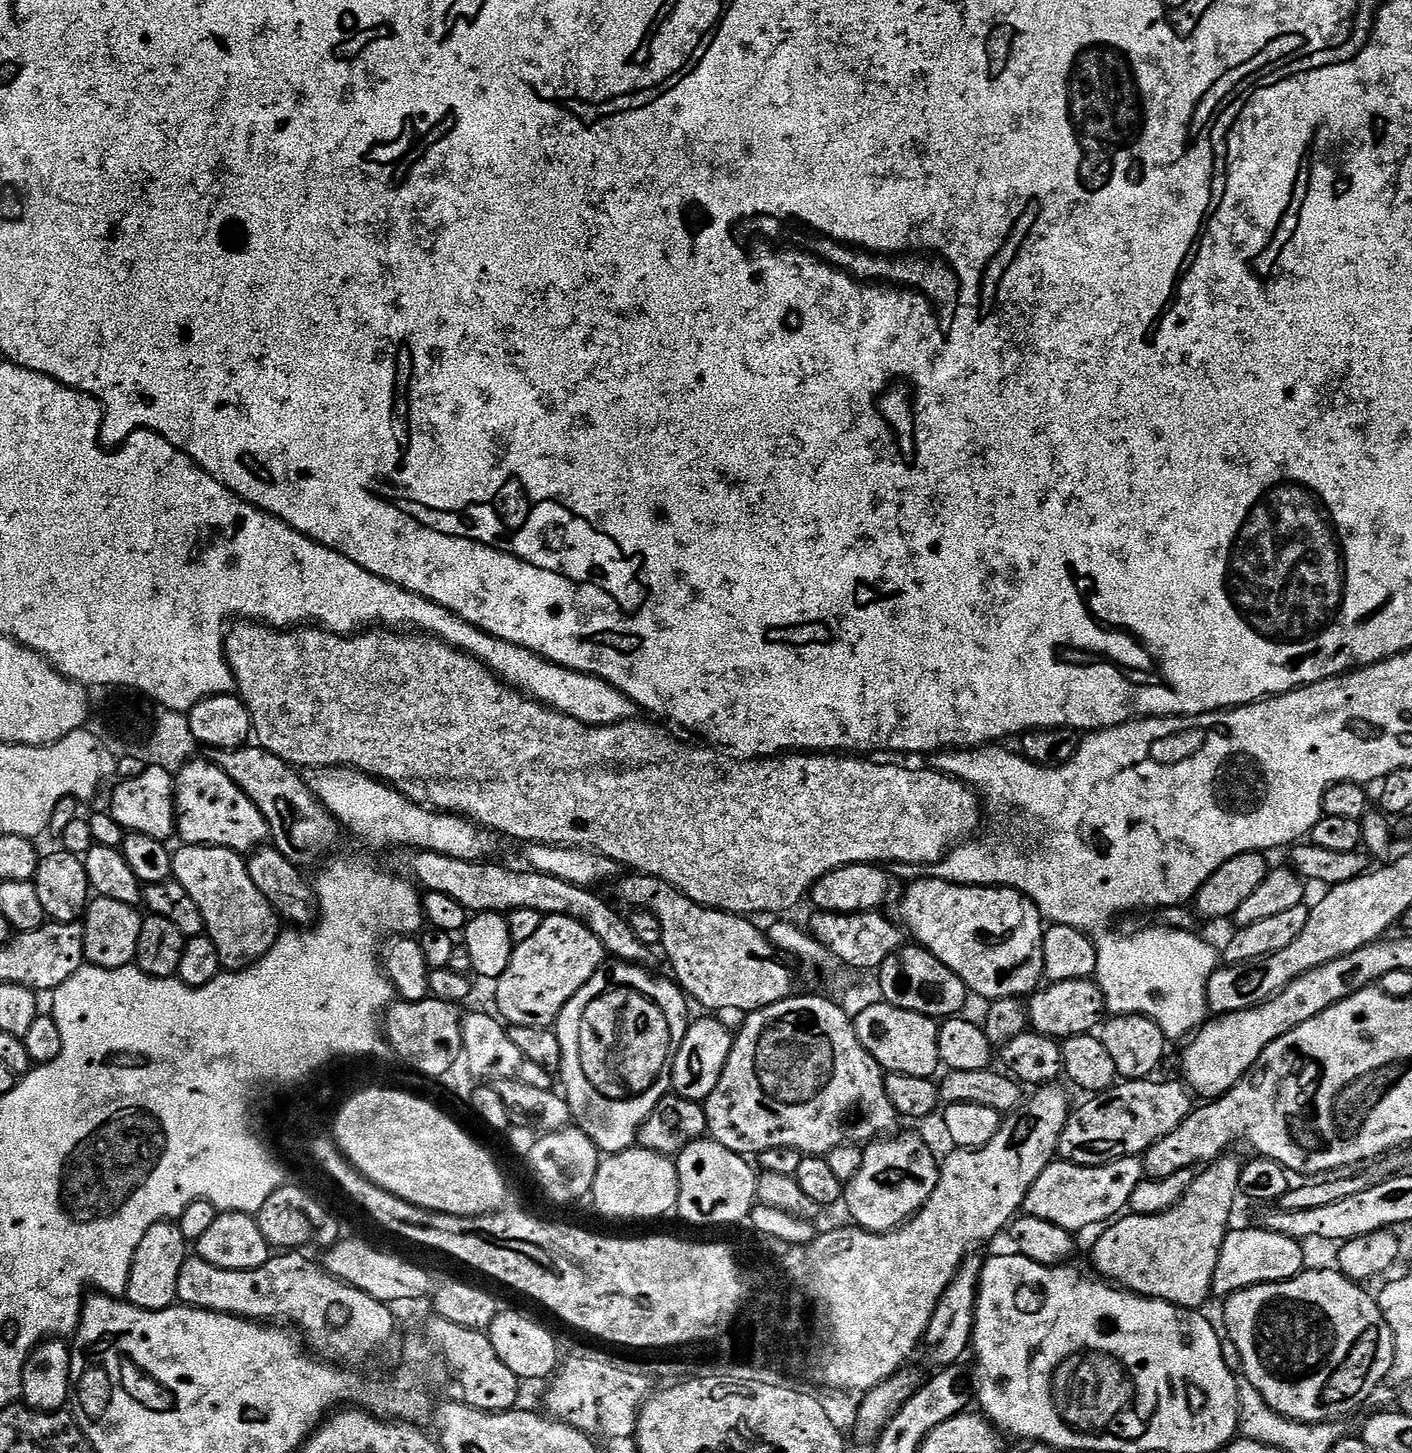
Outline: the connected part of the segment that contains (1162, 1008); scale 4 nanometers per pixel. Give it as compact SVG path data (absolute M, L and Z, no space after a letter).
M1163 926L1155 927L1144 928L1133 936L1119 936L1116 932L1104 932L1100 937L1097 935L1094 943L1098 954L1098 966L1094 979L1100 985L1104 995L1104 1006L1109 1013L1150 1018L1164 1031L1165 1037L1172 1041L1179 1036L1187 1037L1195 1033L1205 1023L1210 1012L1208 980L1218 967L1218 952L1203 940L1203 935L1179 932Z

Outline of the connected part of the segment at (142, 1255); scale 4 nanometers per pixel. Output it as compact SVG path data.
M165 1222L150 1226L150 1230L146 1230L146 1238L138 1242L138 1250L134 1254L126 1293L127 1303L147 1312L161 1312L164 1308L173 1307L178 1300L178 1274L189 1252L189 1241L184 1239L179 1223Z

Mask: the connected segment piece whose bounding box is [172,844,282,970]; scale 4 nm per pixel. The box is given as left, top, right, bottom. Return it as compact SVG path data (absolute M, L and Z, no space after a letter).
M184 844L172 852L172 874L182 890L194 898L202 910L204 931L214 942L223 967L249 968L272 949L280 937L282 921L262 898L262 890L250 879L245 857L229 848L210 848L206 844Z

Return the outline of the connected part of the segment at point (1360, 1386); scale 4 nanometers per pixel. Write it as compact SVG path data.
M1329 1266L1329 1268L1320 1268L1317 1272L1305 1270L1300 1275L1282 1282L1242 1288L1239 1292L1233 1292L1223 1301L1224 1320L1228 1323L1226 1336L1238 1348L1243 1379L1251 1382L1254 1390L1258 1390L1258 1394L1262 1394L1262 1398L1266 1398L1266 1402L1275 1412L1291 1420L1297 1420L1299 1424L1324 1426L1327 1420L1336 1420L1339 1416L1348 1416L1351 1412L1358 1411L1375 1394L1376 1387L1388 1380L1390 1366L1394 1362L1394 1338L1390 1334L1390 1326L1382 1314L1377 1297L1373 1293L1371 1296L1370 1293L1363 1292L1360 1288L1363 1287L1357 1281L1348 1279L1335 1267Z

